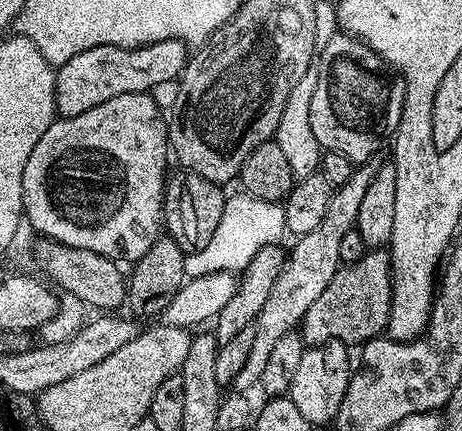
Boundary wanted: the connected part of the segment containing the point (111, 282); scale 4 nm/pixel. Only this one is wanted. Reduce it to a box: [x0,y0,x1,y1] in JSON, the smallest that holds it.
[34,237,128,313]

